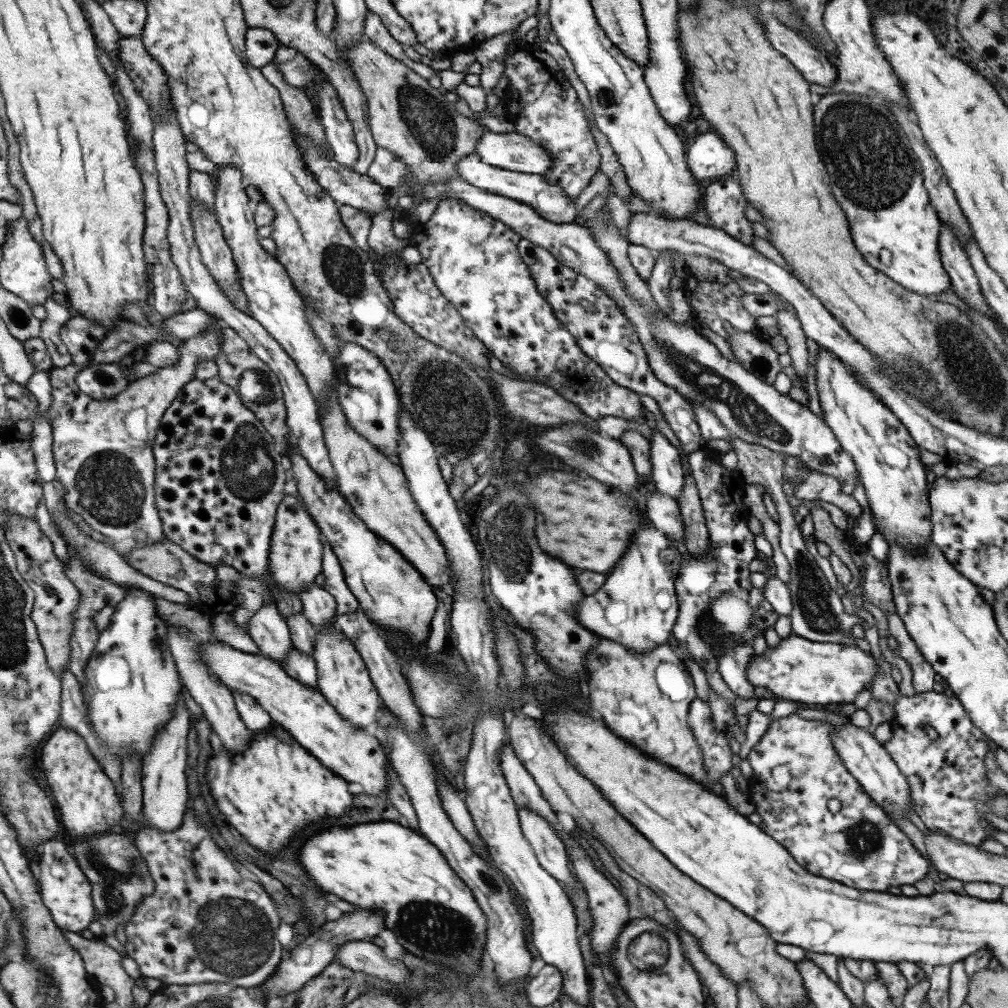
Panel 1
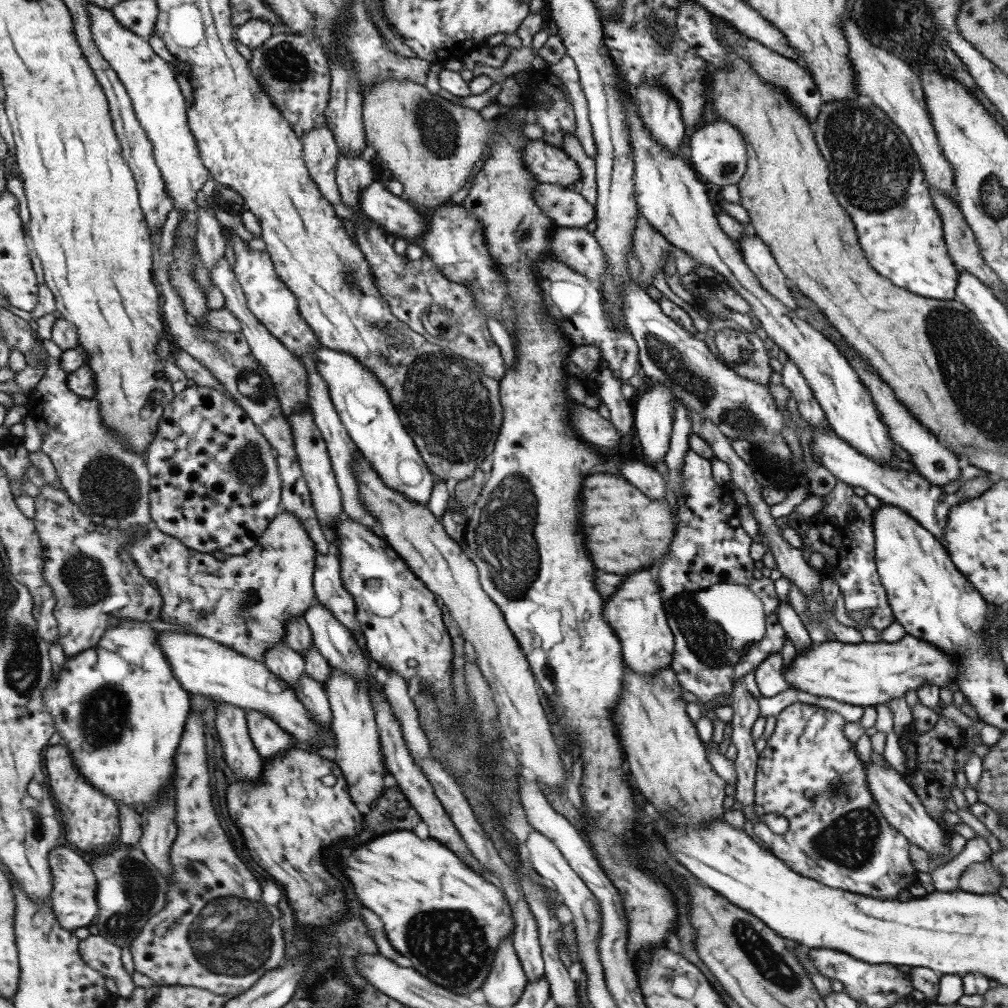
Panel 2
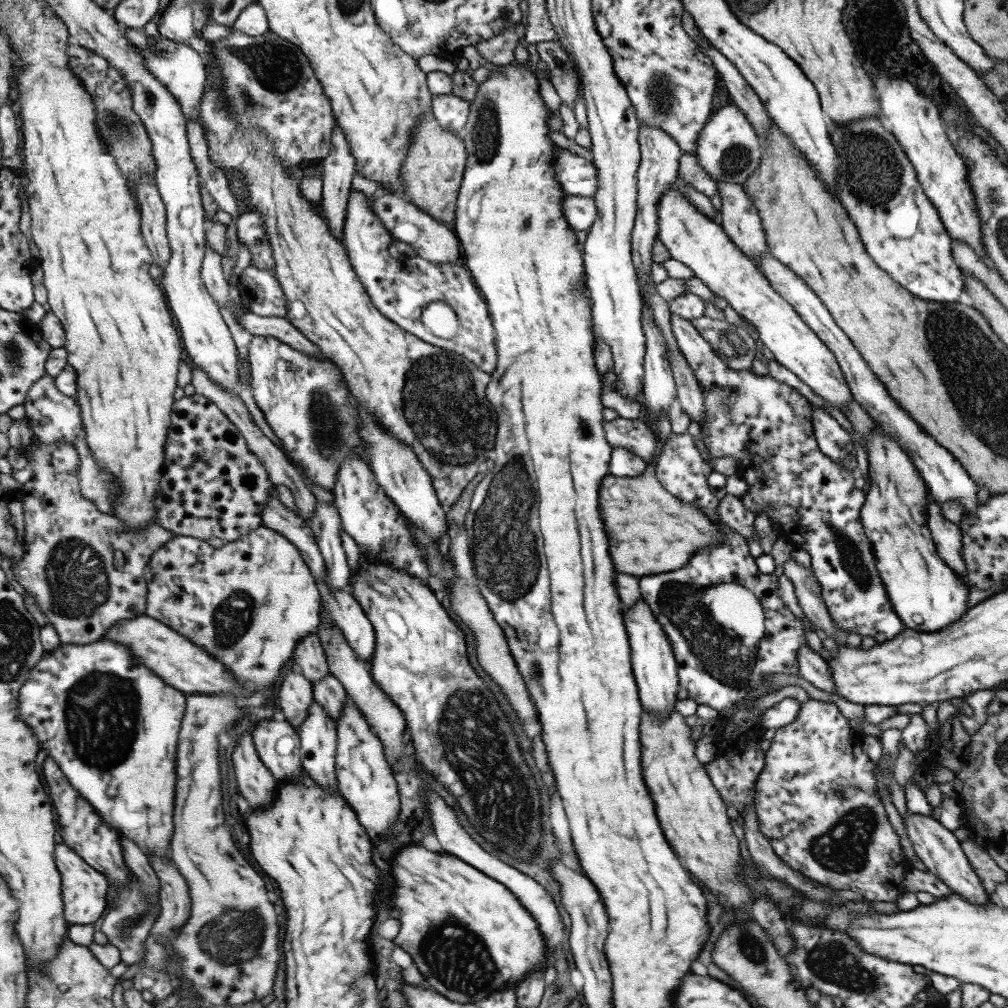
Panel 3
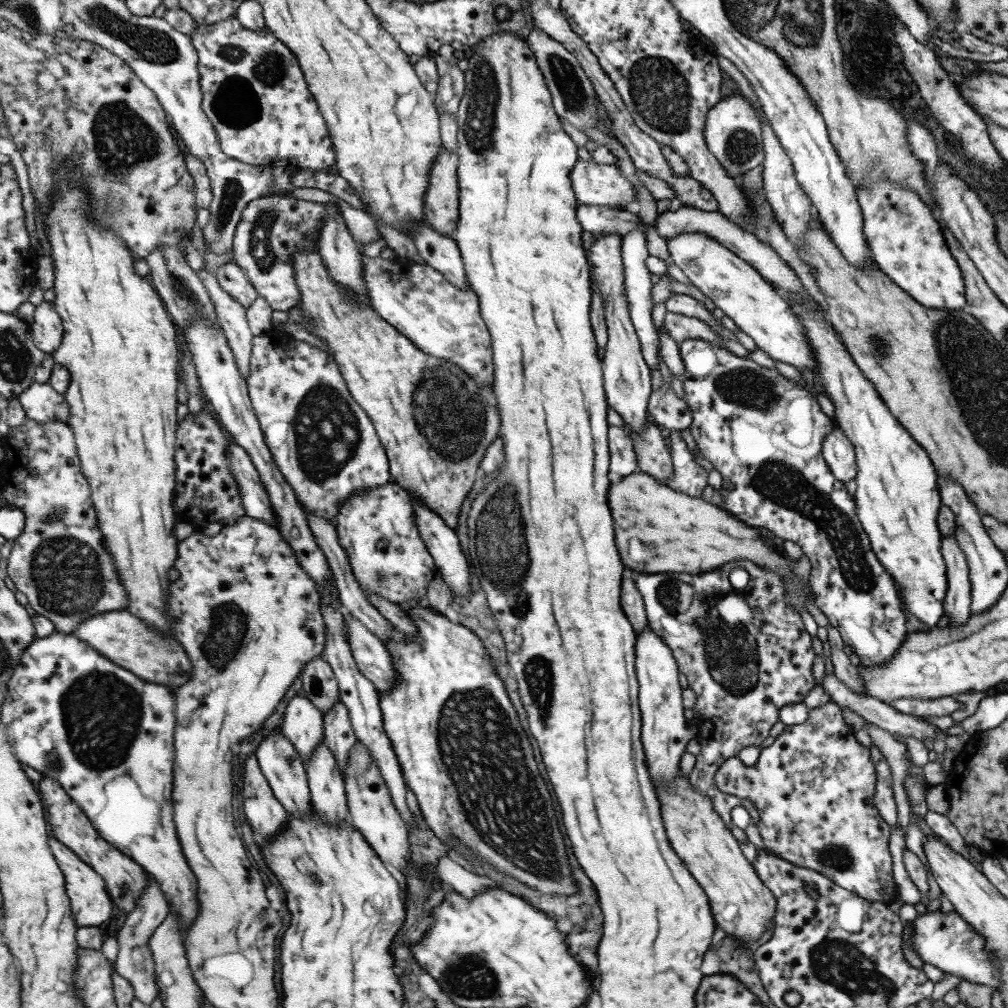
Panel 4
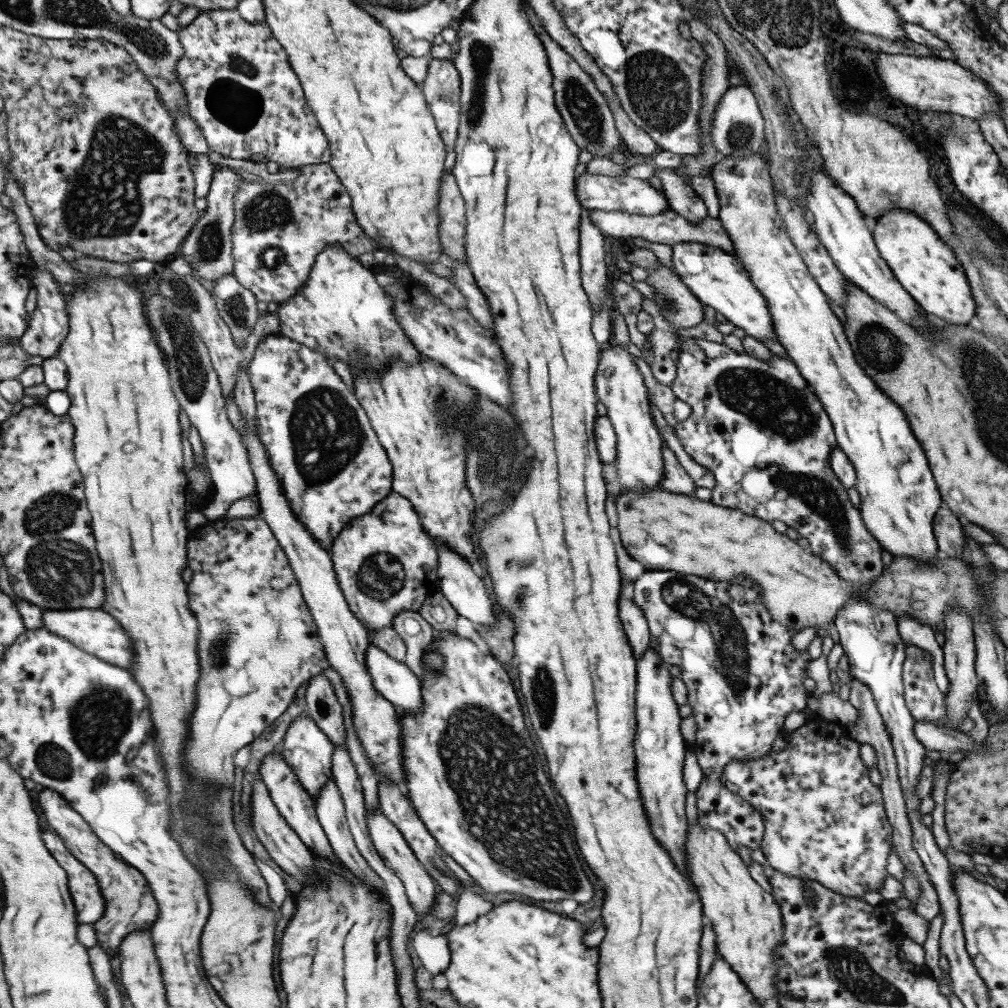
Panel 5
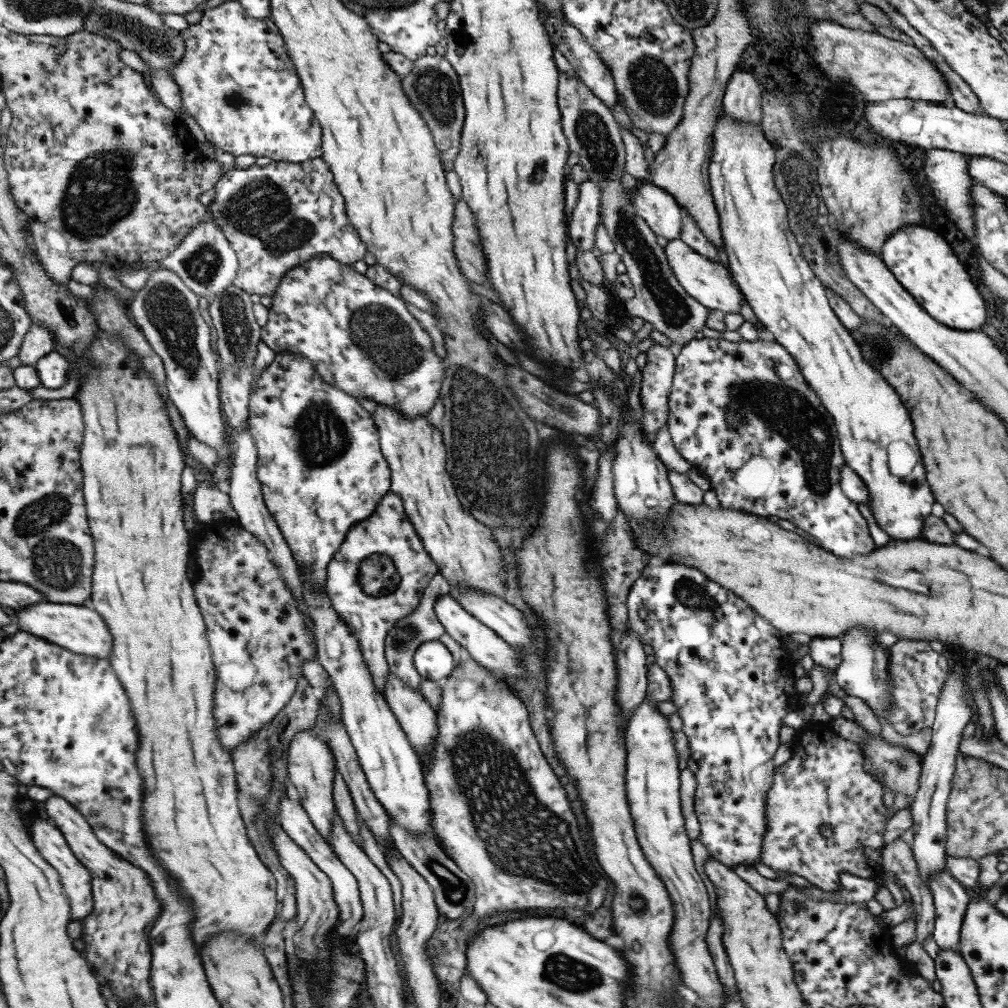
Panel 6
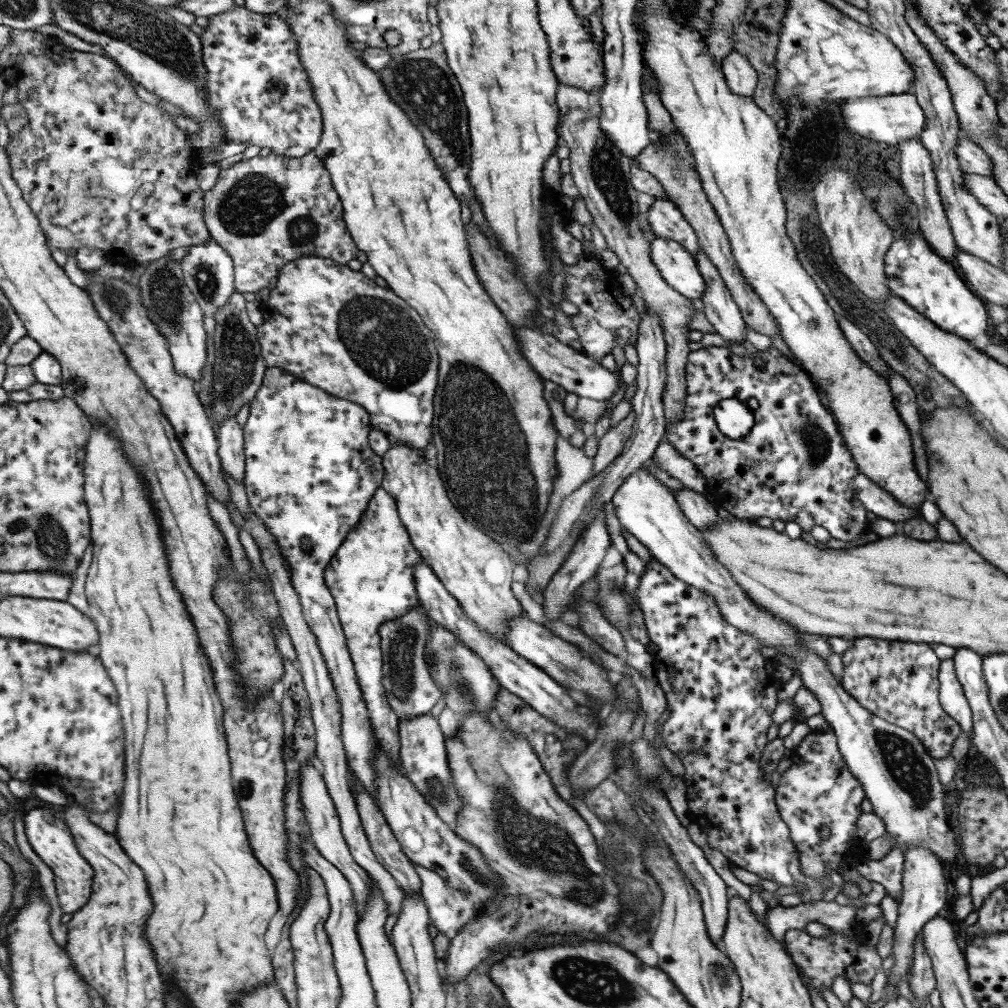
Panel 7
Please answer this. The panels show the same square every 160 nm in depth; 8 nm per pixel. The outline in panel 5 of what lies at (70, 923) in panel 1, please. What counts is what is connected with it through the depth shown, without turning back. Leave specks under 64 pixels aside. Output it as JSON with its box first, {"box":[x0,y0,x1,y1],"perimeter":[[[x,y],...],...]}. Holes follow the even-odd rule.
{"box":[44,831,105,924],"perimeter":[[[45,831],[44,844],[66,873],[68,891],[75,907],[76,922],[93,924],[100,919],[105,908],[97,881],[93,874],[64,847],[63,841],[55,831]]]}

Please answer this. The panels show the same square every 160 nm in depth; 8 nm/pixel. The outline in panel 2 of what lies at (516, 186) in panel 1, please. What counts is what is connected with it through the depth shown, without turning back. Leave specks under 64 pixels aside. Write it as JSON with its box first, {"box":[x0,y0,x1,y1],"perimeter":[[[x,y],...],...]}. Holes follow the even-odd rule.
{"box":[532,183,594,228],"perimeter":[[[536,183],[532,199],[557,227],[582,228],[594,219],[594,208],[583,199],[578,189]]]}

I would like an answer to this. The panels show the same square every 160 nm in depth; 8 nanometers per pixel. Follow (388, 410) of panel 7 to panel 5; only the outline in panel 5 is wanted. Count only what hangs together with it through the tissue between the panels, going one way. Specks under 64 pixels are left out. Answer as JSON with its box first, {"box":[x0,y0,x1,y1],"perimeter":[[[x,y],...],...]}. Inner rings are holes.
{"box":[271,244,423,370],"perimeter":[[[338,244],[325,246],[323,251],[315,256],[309,278],[297,290],[297,296],[291,296],[289,300],[278,304],[276,310],[271,313],[280,321],[277,336],[294,340],[305,345],[309,350],[322,354],[329,365],[333,365],[335,360],[347,363],[354,352],[362,356],[358,364],[360,370],[370,370],[370,368],[380,370],[390,356],[398,356],[406,364],[417,362],[423,356],[405,336],[405,332],[397,326],[391,299],[377,285],[374,275],[371,269],[365,269],[359,263],[357,257],[347,255],[342,246]]]}

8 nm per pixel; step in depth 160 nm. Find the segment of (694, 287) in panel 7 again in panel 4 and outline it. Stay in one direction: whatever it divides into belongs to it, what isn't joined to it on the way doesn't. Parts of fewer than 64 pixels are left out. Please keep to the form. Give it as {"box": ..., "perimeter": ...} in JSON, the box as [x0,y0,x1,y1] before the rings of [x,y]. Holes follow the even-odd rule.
{"box":[666,232,816,377],"perimeter":[[[686,232],[666,239],[669,257],[691,285],[699,289],[735,323],[737,329],[749,336],[756,348],[763,350],[773,361],[791,364],[797,370],[808,370],[815,377],[816,362],[808,346],[805,331],[793,315],[788,302],[761,275],[733,252],[702,232]]]}

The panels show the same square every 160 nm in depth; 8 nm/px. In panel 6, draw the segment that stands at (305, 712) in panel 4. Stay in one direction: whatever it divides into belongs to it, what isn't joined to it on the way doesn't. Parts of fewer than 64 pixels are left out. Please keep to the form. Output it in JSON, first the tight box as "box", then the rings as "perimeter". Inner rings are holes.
{"box":[285,729,335,842],"perimeter":[[[309,729],[305,732],[297,733],[289,742],[289,749],[286,750],[287,763],[285,768],[291,784],[295,786],[303,811],[311,821],[313,828],[318,832],[324,841],[330,842],[330,830],[332,827],[333,804],[332,804],[332,783],[333,768],[335,762],[328,746],[317,737],[310,734]]]}

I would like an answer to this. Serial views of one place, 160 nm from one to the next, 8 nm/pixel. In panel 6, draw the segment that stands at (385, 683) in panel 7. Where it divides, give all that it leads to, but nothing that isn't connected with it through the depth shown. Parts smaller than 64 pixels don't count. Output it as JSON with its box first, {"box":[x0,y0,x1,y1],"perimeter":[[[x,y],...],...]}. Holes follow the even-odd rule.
{"box":[384,573,450,691],"perimeter":[[[439,573],[434,574],[429,582],[425,585],[422,592],[422,598],[417,607],[411,613],[404,616],[401,622],[391,628],[384,638],[384,657],[388,666],[388,670],[392,672],[403,684],[407,684],[409,688],[419,691],[420,684],[423,679],[414,667],[412,656],[415,649],[423,642],[437,641],[439,636],[444,633],[444,628],[435,616],[433,605],[435,599],[441,593],[447,593],[450,590],[450,584]]]}

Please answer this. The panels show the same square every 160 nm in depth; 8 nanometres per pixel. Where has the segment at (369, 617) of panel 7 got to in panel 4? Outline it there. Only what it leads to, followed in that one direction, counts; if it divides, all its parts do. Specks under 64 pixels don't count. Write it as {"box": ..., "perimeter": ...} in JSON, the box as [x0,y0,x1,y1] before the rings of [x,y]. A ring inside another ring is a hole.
{"box":[334,480,436,607],"perimeter":[[[391,480],[383,486],[362,488],[346,498],[334,516],[334,528],[339,546],[345,551],[352,575],[365,594],[374,592],[385,600],[402,607],[412,600],[423,599],[426,588],[436,575],[436,568],[417,532],[409,494]]]}

